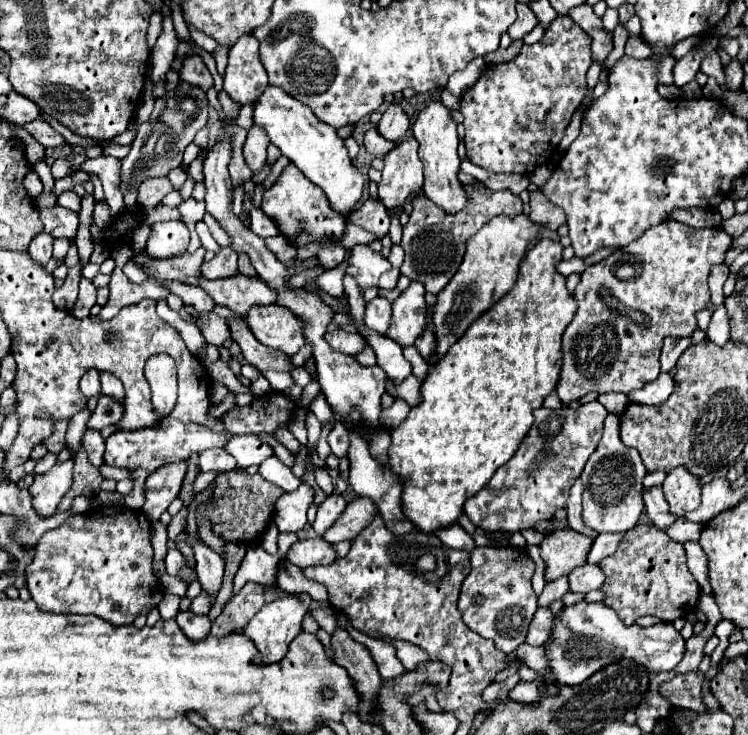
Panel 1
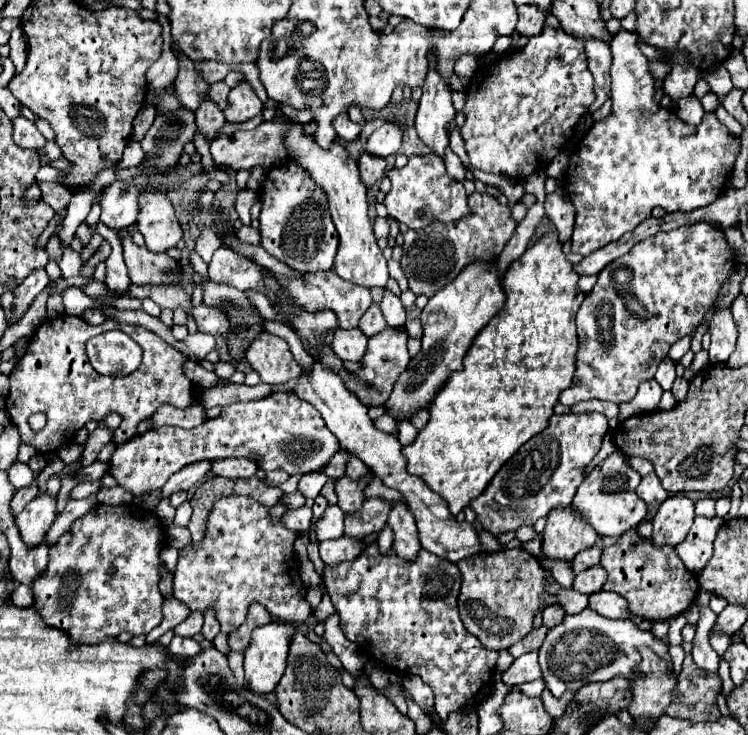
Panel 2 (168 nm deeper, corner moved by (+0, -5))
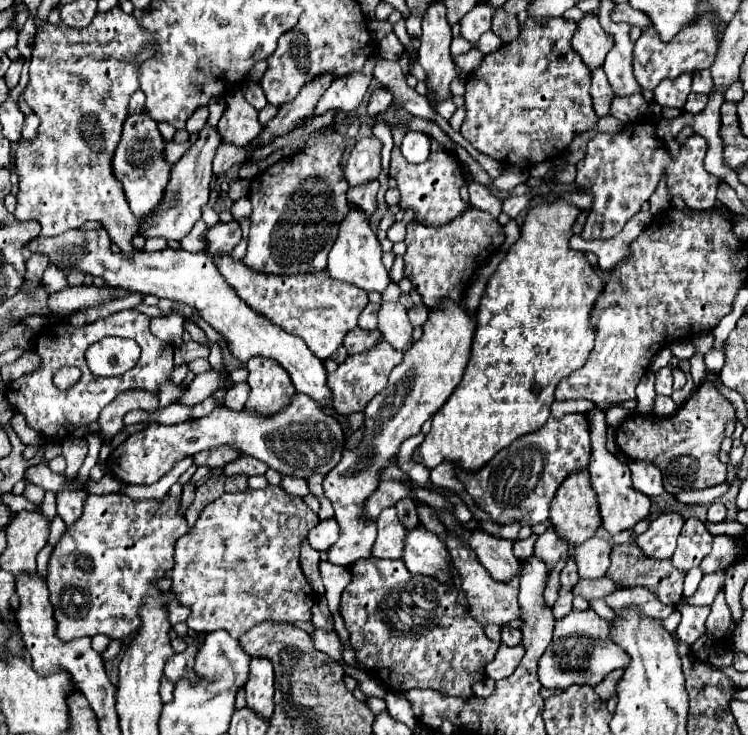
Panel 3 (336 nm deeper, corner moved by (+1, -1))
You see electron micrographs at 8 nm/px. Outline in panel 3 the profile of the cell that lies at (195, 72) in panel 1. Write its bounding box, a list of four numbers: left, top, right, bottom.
[141,123,221,241]

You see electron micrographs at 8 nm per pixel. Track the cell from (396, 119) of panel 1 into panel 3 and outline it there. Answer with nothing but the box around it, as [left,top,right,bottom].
[345,135,381,185]

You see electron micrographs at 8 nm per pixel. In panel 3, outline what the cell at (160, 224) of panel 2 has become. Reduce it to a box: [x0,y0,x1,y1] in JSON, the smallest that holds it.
[113,113,169,223]

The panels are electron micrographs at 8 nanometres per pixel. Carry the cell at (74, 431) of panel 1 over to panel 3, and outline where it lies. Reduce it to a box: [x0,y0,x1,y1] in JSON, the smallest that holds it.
[49,515,65,545]

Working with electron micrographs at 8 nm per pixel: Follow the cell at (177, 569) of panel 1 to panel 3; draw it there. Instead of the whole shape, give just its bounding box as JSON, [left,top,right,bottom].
[171,485,319,639]

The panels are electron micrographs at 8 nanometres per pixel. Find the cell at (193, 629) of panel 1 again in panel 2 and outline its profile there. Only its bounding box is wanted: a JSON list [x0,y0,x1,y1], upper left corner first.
[168,637,200,659]

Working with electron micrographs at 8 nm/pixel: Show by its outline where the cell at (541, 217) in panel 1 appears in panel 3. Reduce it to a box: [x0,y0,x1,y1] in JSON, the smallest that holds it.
[503,195,529,217]

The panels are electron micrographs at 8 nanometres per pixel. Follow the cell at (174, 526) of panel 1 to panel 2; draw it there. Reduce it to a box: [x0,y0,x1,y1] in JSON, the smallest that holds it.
[174,501,192,525]

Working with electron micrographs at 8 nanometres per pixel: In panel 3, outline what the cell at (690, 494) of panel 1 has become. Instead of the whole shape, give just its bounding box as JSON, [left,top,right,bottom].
[637,511,683,559]

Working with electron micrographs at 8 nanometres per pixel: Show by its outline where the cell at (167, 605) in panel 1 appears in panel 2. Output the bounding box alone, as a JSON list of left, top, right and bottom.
[146,597,190,643]

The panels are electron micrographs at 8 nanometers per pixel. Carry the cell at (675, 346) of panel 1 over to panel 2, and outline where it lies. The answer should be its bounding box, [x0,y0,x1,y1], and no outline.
[654,357,676,391]

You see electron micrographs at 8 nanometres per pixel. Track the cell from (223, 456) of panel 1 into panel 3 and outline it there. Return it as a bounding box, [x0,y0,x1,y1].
[223,455,267,477]

